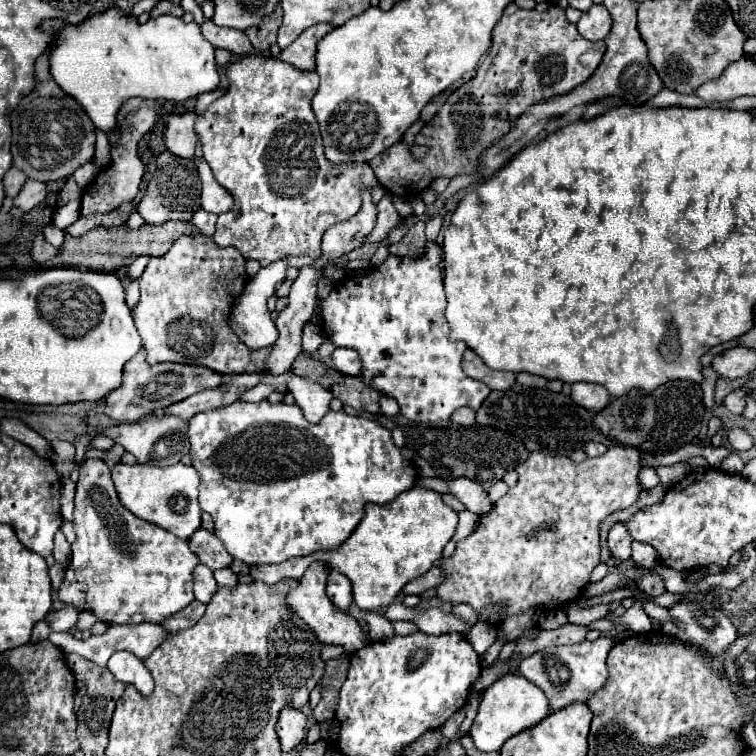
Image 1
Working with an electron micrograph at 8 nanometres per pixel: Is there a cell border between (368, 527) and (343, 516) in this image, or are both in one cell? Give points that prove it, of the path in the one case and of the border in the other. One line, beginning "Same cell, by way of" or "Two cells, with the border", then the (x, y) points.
Two cells, with the border (324, 551), (336, 550), (339, 546), (343, 545), (343, 542), (351, 536), (359, 522), (364, 518), (365, 506), (367, 504), (386, 504), (395, 498)

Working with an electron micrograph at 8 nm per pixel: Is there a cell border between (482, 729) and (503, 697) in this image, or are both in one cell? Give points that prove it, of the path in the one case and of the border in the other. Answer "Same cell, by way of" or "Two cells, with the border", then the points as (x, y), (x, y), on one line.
Same cell, by way of (489, 723)

